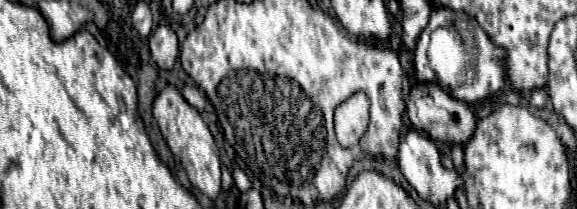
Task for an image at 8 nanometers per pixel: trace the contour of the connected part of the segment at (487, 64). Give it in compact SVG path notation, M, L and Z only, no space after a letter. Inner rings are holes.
M474 24L476 32L476 62L474 62L474 76L472 82L466 86L458 86L448 90L450 94L462 102L474 104L484 100L490 94L496 94L504 84L504 50L496 48L484 30Z

